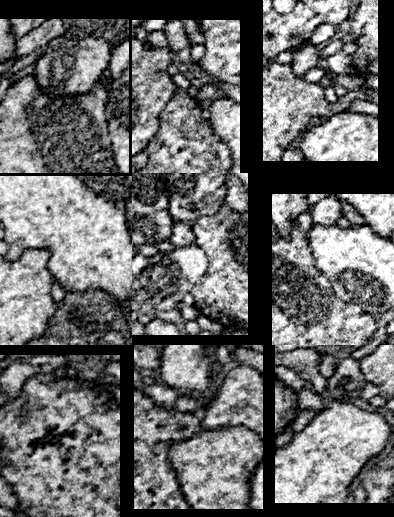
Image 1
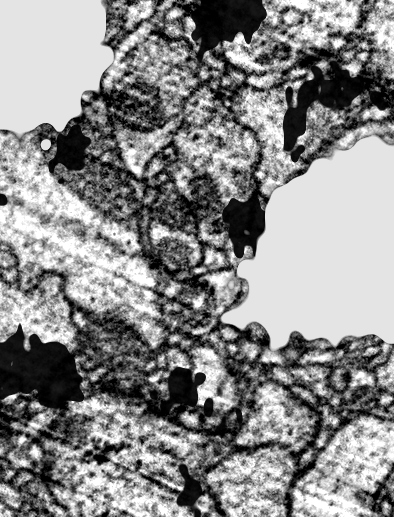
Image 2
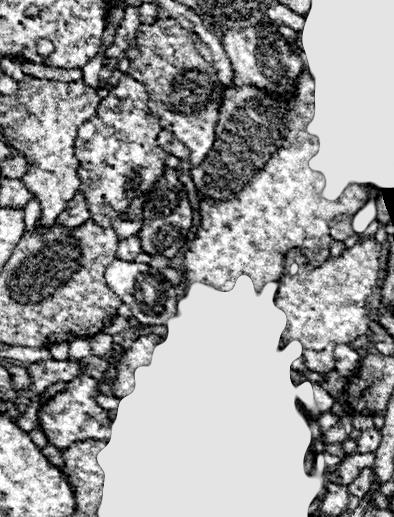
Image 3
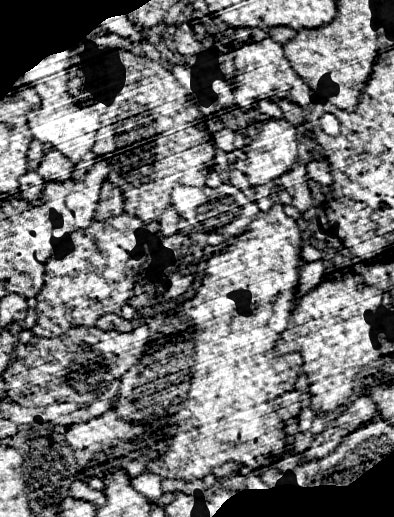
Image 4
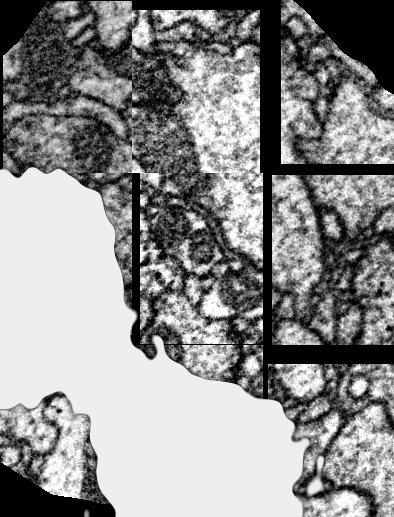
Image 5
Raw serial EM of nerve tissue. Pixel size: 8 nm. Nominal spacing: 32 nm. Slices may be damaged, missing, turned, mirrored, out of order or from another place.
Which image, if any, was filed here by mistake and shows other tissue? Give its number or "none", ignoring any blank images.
none

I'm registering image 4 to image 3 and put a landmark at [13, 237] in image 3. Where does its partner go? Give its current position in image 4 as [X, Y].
[87, 143]

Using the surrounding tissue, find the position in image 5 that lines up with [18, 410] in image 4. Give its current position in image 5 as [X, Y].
[20, 112]

